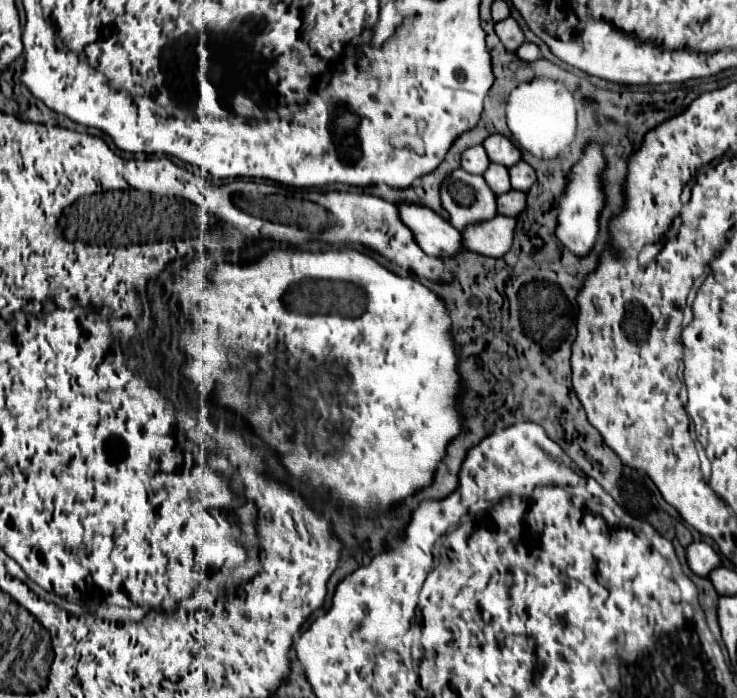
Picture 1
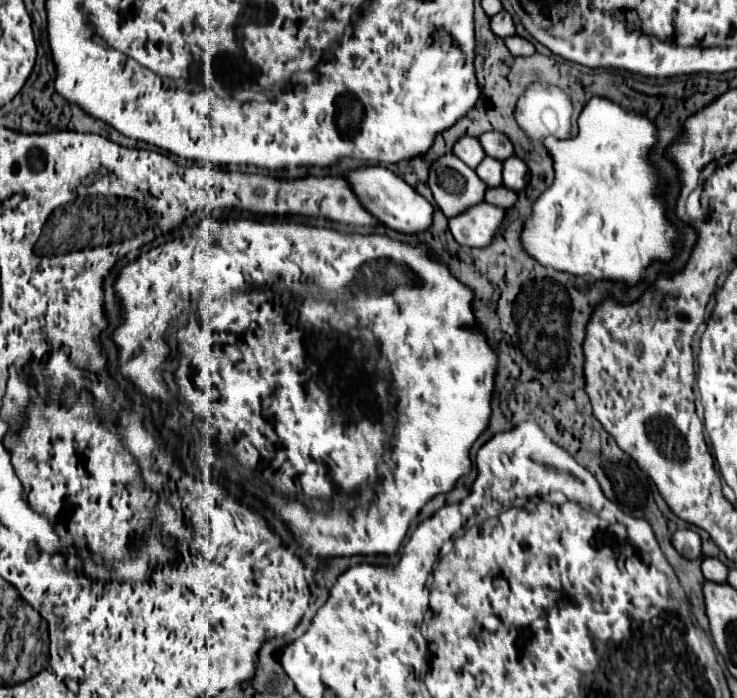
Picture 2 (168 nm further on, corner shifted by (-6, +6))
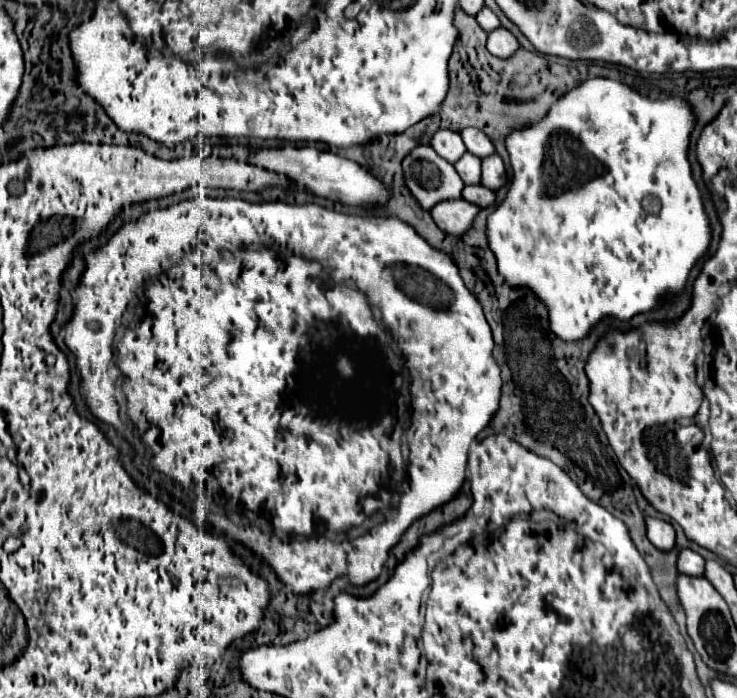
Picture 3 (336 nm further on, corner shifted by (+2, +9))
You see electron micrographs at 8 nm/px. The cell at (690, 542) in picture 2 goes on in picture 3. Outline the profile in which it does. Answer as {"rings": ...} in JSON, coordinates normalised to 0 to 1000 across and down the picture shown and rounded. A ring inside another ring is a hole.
{"rings":[[[878,742],[878,768],[894,788],[916,785],[916,756],[902,745]]]}

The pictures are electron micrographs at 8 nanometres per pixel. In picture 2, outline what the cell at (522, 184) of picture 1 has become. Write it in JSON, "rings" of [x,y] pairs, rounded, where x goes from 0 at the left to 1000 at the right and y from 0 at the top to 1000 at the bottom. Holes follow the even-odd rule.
{"rings":[[[699,222],[682,231],[682,265],[696,274],[707,274],[715,265],[715,236]]]}

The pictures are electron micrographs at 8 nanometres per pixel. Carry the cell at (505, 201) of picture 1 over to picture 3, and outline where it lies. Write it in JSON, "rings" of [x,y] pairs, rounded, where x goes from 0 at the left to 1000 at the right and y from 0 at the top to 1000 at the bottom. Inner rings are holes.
{"rings":[[[647,264],[647,266],[631,266],[628,269],[628,284],[653,295],[653,298],[661,298],[672,289],[672,275],[669,272],[661,272],[658,266]]]}

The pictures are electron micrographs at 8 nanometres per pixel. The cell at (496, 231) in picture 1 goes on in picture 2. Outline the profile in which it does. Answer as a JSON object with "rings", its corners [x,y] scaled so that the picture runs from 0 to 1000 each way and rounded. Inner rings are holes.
{"rings":[[[650,291],[612,311],[609,328],[623,351],[655,354],[669,345],[682,311],[685,311],[685,299],[664,291]]]}

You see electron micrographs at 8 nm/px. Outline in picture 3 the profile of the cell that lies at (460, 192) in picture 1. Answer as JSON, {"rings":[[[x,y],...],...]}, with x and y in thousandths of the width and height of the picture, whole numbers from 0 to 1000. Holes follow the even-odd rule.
{"rings":[[[566,209],[547,229],[550,258],[577,301],[585,301],[601,287],[626,284],[628,258],[615,235],[596,226],[585,209]]]}

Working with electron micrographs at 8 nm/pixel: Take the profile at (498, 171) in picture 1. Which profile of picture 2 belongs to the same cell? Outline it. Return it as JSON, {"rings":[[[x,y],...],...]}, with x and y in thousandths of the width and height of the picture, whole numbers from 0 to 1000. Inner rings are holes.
{"rings":[[[658,225],[653,236],[647,236],[645,248],[661,268],[677,268],[680,265],[680,231]]]}

